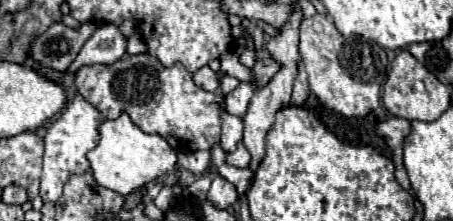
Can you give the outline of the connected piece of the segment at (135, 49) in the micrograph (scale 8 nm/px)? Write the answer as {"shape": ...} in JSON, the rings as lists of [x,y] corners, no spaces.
{"shape":[[[134,33],[134,35],[128,37],[128,53],[130,55],[140,55],[140,53],[146,53],[146,51],[148,51],[148,47],[146,47],[140,33]]]}

